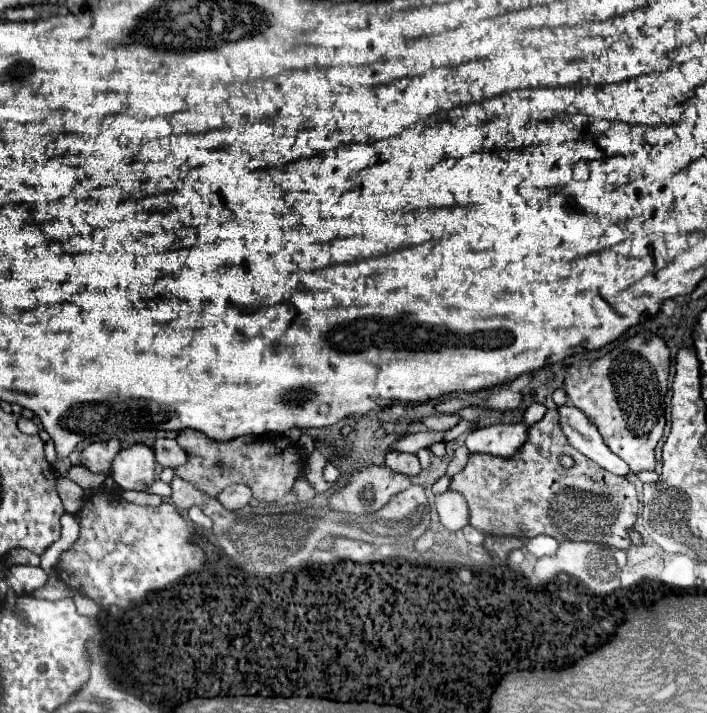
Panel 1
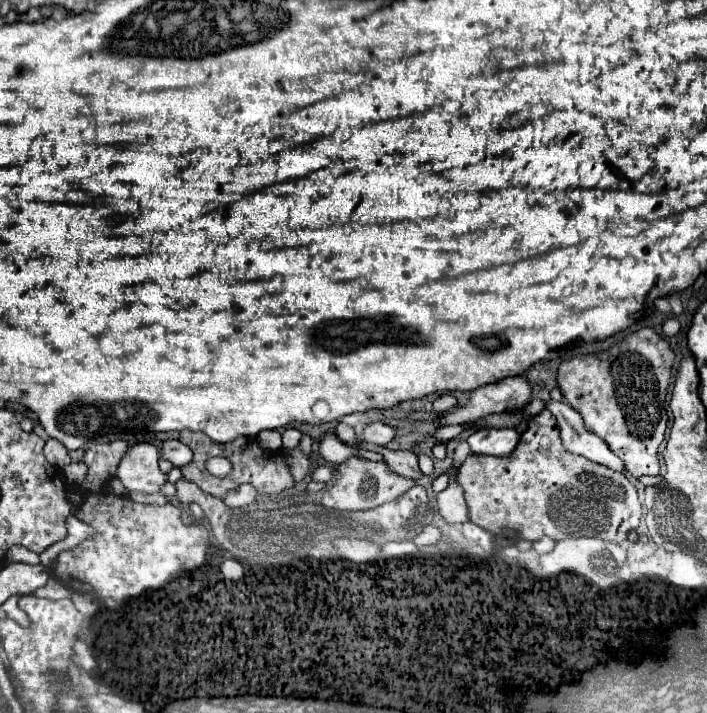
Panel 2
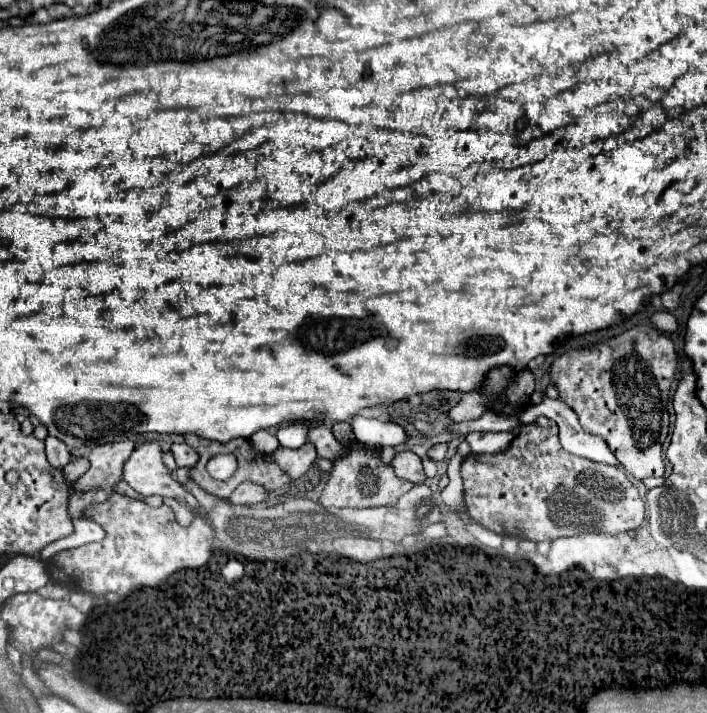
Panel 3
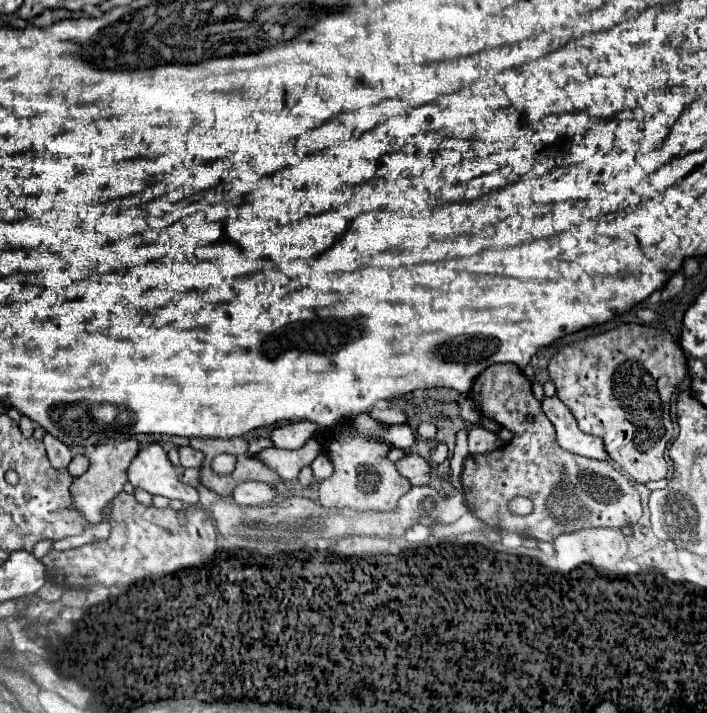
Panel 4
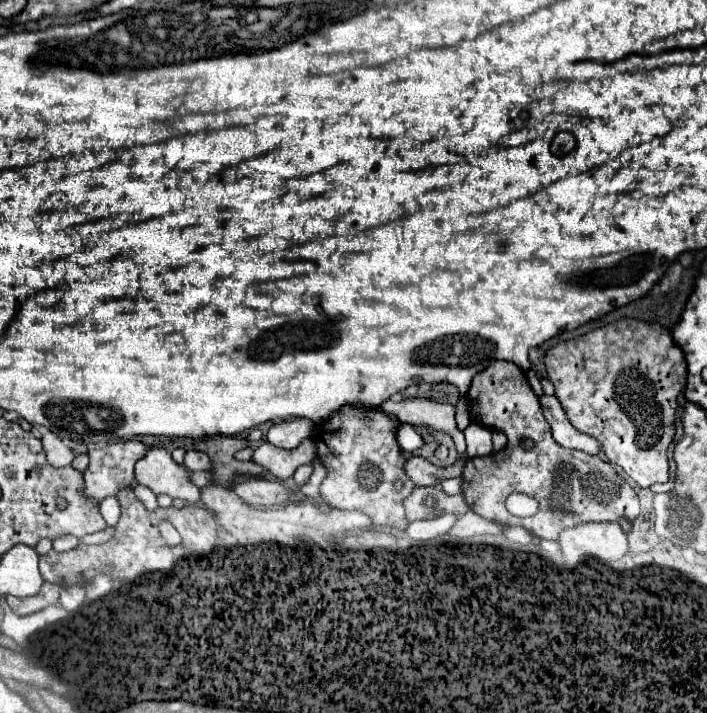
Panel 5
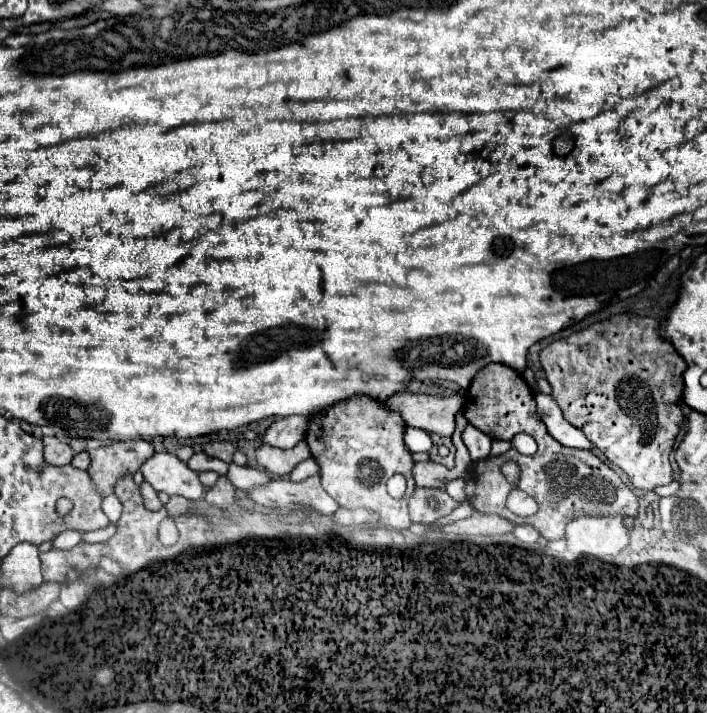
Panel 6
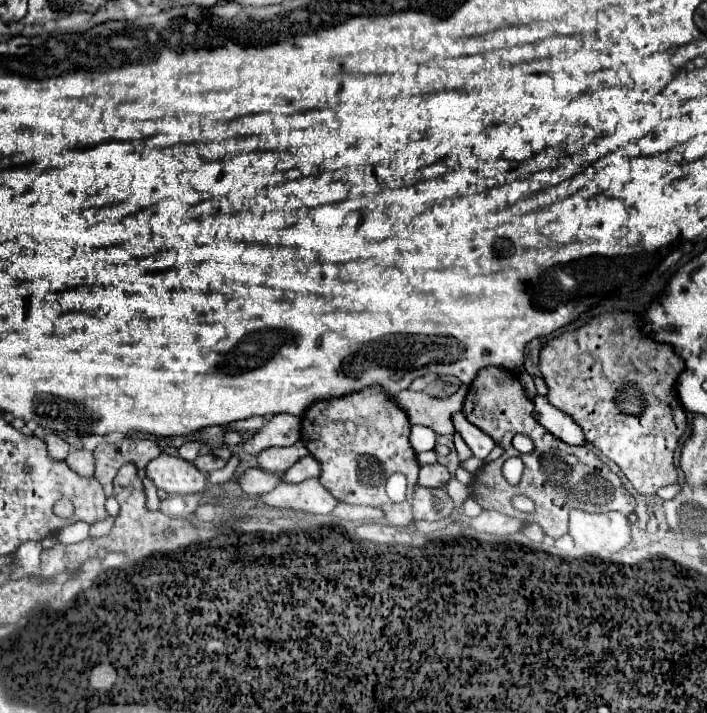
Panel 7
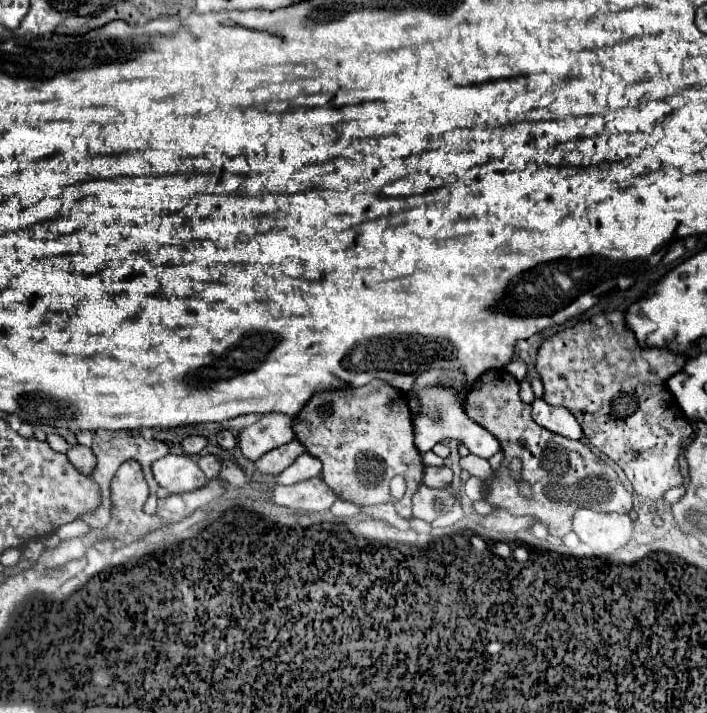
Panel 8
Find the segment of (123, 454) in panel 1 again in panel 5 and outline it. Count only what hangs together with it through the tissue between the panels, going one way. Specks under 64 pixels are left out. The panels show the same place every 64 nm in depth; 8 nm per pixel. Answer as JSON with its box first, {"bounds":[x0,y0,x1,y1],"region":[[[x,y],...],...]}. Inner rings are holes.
{"bounds":[136,448,200,504],"region":[[[162,448],[148,450],[148,458],[136,462],[136,480],[154,494],[168,494],[192,504],[200,500],[200,488],[190,480],[190,472]]]}

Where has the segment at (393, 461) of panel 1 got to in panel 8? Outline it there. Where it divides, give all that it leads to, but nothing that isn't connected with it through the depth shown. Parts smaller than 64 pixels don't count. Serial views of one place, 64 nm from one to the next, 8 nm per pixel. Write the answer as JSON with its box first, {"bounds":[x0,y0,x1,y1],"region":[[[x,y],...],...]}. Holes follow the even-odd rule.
{"bounds":[424,466,454,488],"region":[[[428,466],[424,470],[424,484],[428,488],[450,488],[452,484],[452,478],[454,478],[454,472],[450,468],[434,468],[434,466]]]}

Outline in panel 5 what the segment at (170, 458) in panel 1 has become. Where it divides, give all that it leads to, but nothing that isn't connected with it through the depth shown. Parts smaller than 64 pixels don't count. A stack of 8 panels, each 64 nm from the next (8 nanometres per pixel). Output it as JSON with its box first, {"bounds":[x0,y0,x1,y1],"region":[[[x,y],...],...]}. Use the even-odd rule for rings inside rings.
{"bounds":[184,450,212,472],"region":[[[188,450],[188,452],[186,452],[186,458],[184,458],[184,466],[186,466],[190,472],[196,472],[196,470],[212,470],[212,460],[210,460],[208,454],[204,454],[204,452]]]}

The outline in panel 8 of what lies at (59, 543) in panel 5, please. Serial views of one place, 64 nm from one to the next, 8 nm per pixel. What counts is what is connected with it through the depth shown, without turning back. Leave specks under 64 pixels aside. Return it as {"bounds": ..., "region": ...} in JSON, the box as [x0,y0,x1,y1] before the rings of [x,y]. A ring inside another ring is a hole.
{"bounds":[56,522,90,540],"region":[[[72,522],[72,524],[60,526],[60,528],[56,530],[56,534],[60,536],[60,540],[68,540],[68,538],[74,538],[74,536],[82,536],[82,534],[86,534],[88,530],[90,530],[88,524],[84,524],[84,522]]]}

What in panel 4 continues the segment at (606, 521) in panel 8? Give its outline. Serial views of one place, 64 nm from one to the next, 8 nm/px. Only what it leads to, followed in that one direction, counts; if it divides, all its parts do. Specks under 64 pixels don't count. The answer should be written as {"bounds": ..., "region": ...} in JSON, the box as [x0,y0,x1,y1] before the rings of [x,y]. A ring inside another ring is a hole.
{"bounds":[554,528,628,574],"region":[[[584,528],[578,532],[568,532],[562,534],[554,540],[554,548],[556,548],[556,562],[558,562],[558,570],[560,572],[570,572],[574,568],[578,568],[580,564],[592,564],[594,568],[598,568],[604,574],[616,574],[616,564],[618,560],[622,560],[622,556],[628,550],[628,540],[620,530],[612,530],[612,528]]]}

